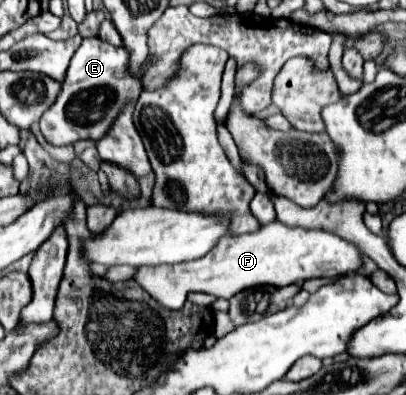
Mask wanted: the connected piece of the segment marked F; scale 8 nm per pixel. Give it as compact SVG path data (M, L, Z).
M274 220L260 226L260 230L252 234L222 238L212 248L212 252L208 252L200 260L174 266L142 266L138 268L134 280L164 308L180 310L190 292L206 292L214 294L216 298L232 298L240 290L252 286L288 286L294 282L304 282L308 278L334 278L358 272L360 266L362 250L352 242L322 228L286 226Z

